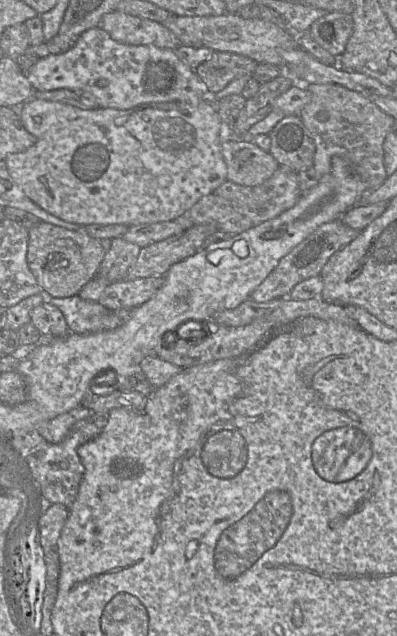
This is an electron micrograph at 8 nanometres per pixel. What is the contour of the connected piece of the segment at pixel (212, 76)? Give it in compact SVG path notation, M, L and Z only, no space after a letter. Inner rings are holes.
M221 50L213 51L214 52L211 57L207 61L200 64L195 70L197 75L206 84L211 94L218 93L219 91L224 89L230 82L239 77L253 76L258 63L252 58L235 52Z

